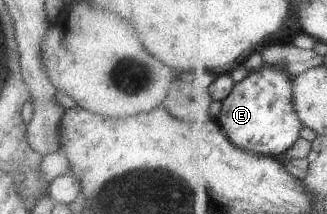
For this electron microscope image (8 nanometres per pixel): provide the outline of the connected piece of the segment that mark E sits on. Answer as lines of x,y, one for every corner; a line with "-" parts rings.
261,67
251,71
216,107
214,116
227,137
241,149
281,159
284,159
287,149
301,138
305,127
293,103
293,77
287,75
285,69
279,71
279,67

